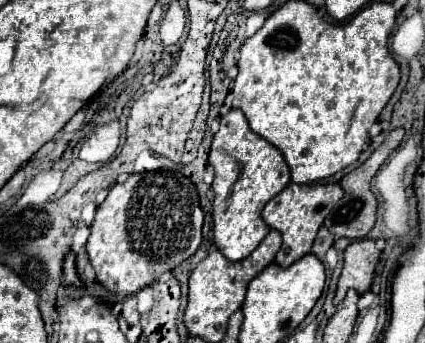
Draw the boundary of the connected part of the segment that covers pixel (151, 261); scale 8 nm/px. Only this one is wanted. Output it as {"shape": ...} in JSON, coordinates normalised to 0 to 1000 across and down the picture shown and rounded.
{"shape":[[[388,493],[304,510],[289,534],[271,534],[256,551],[252,580],[228,603],[228,627],[214,650],[214,691],[200,720],[228,819],[271,860],[322,854],[327,843],[355,831],[388,790],[412,784],[464,732],[473,708],[473,656],[478,609],[468,598],[464,545],[445,516]]]}

